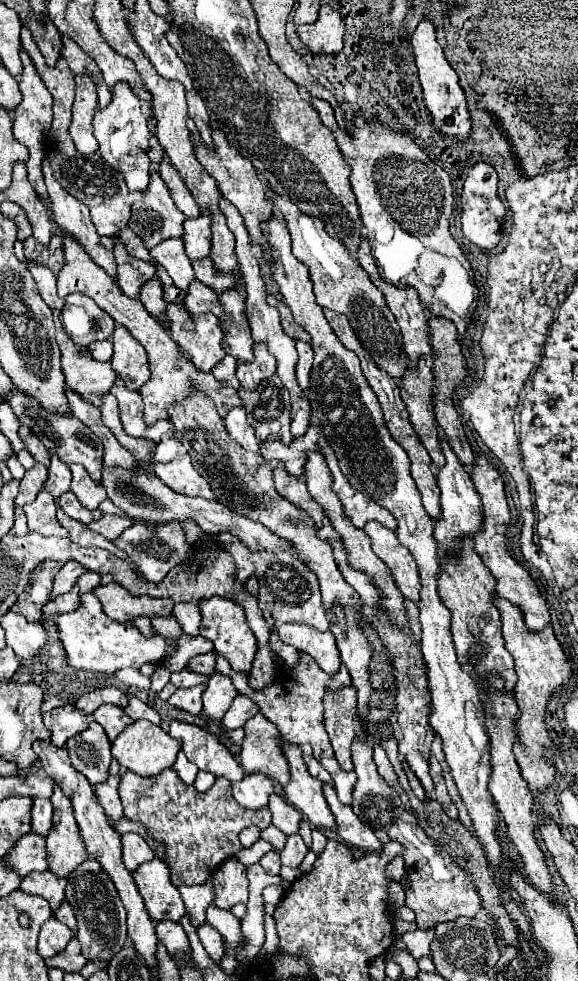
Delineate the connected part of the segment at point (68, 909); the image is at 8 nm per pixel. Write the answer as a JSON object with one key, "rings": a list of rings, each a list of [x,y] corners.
{"rings":[[[63,901],[63,907],[59,907],[59,911],[55,911],[53,917],[59,919],[61,923],[65,923],[67,927],[75,929],[75,913],[73,913],[73,907],[67,901]]]}

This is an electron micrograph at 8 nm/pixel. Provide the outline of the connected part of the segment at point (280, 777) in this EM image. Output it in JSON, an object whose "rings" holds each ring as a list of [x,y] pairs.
{"rings":[[[261,713],[245,723],[239,759],[245,773],[265,773],[281,785],[289,781],[289,765],[279,747],[279,731]]]}

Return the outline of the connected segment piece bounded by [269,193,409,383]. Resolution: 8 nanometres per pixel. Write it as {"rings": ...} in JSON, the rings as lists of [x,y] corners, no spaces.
{"rings":[[[271,193],[269,199],[283,213],[283,219],[293,239],[293,255],[309,269],[317,303],[321,307],[347,315],[353,331],[357,333],[363,347],[373,355],[377,367],[387,371],[399,383],[407,371],[409,359],[407,353],[403,351],[403,335],[383,299],[383,293],[371,283],[369,275],[363,271],[357,259],[347,251],[347,247],[343,247],[343,243],[327,235],[319,219],[299,211],[299,207],[295,207],[295,203],[291,203],[287,197]]]}

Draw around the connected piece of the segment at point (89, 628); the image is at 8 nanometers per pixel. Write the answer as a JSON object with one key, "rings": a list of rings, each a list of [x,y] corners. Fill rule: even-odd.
{"rings":[[[93,591],[83,593],[81,605],[71,613],[59,615],[55,623],[59,627],[59,635],[61,635],[61,641],[67,651],[67,661],[75,669],[91,669],[95,673],[111,675],[123,667],[139,669],[143,663],[163,661],[175,649],[175,645],[169,645],[161,635],[157,635],[153,639],[145,639],[135,629],[135,625],[123,625],[123,623],[109,619],[103,611],[101,601],[97,599],[97,595]]]}

